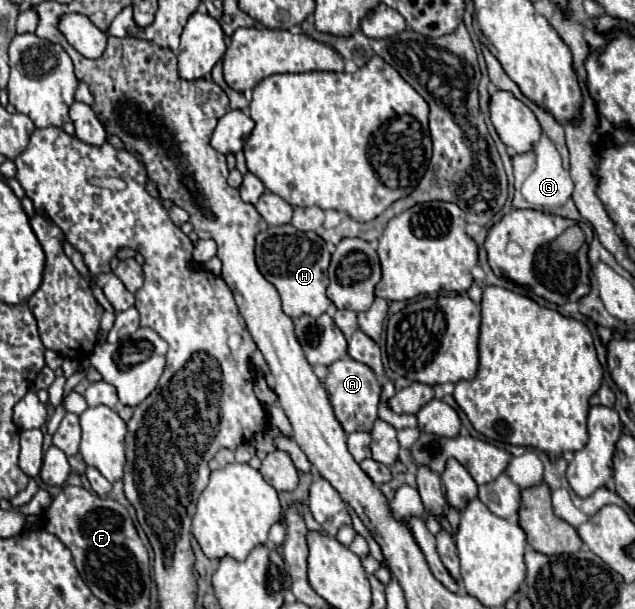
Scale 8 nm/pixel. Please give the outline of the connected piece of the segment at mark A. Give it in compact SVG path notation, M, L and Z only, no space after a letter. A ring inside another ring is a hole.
M345 355L343 359L339 359L327 367L323 385L327 389L335 417L341 423L341 427L345 429L345 433L355 433L355 431L369 433L373 429L373 423L377 419L379 399L381 399L381 387L379 387L375 373L367 365Z

